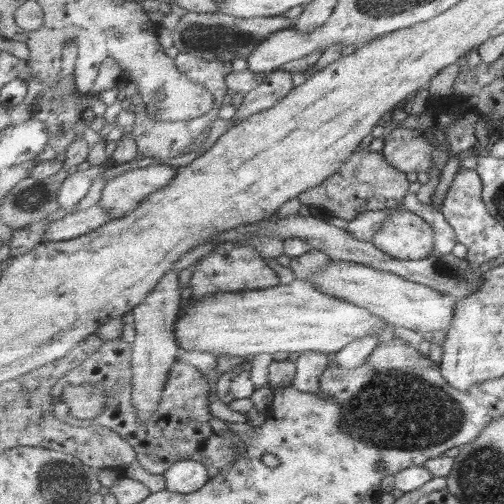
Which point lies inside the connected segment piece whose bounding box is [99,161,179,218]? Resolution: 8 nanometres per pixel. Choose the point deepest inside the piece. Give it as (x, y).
(122, 194)

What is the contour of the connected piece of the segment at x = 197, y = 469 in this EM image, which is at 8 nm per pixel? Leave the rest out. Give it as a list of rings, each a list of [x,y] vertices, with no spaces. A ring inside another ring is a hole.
[[[195,459],[172,464],[164,475],[166,489],[181,494],[195,493],[203,489],[210,479],[206,464]]]

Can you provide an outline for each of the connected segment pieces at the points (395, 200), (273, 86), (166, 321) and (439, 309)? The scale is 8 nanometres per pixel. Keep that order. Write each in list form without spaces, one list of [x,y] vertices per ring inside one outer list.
[[[360,149],[349,158],[343,170],[333,174],[319,186],[302,193],[299,200],[305,206],[313,205],[318,210],[330,212],[332,216],[350,221],[368,211],[402,208],[407,194],[409,194],[407,174],[393,168],[383,158],[381,152]]]
[[[275,70],[264,73],[259,86],[243,95],[243,102],[232,118],[235,120],[234,124],[275,106],[293,90],[293,87],[293,78],[289,71]]]
[[[172,269],[149,293],[149,296],[132,310],[136,329],[135,340],[132,342],[134,344],[132,399],[137,416],[142,423],[151,420],[161,406],[161,397],[171,367],[178,361],[181,348],[176,339],[176,322],[182,310],[179,306],[181,290],[179,274]]]
[[[333,261],[327,270],[311,276],[308,280],[315,283],[325,294],[332,294],[341,300],[352,302],[355,306],[367,308],[371,314],[380,316],[391,325],[403,326],[425,336],[435,330],[447,333],[456,313],[455,303],[453,306],[445,304],[445,294],[440,290],[371,266]]]

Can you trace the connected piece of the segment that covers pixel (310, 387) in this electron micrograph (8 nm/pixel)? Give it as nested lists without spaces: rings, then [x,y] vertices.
[[[314,350],[300,353],[296,360],[297,374],[293,384],[300,391],[317,393],[320,390],[320,378],[329,363],[327,353]]]

